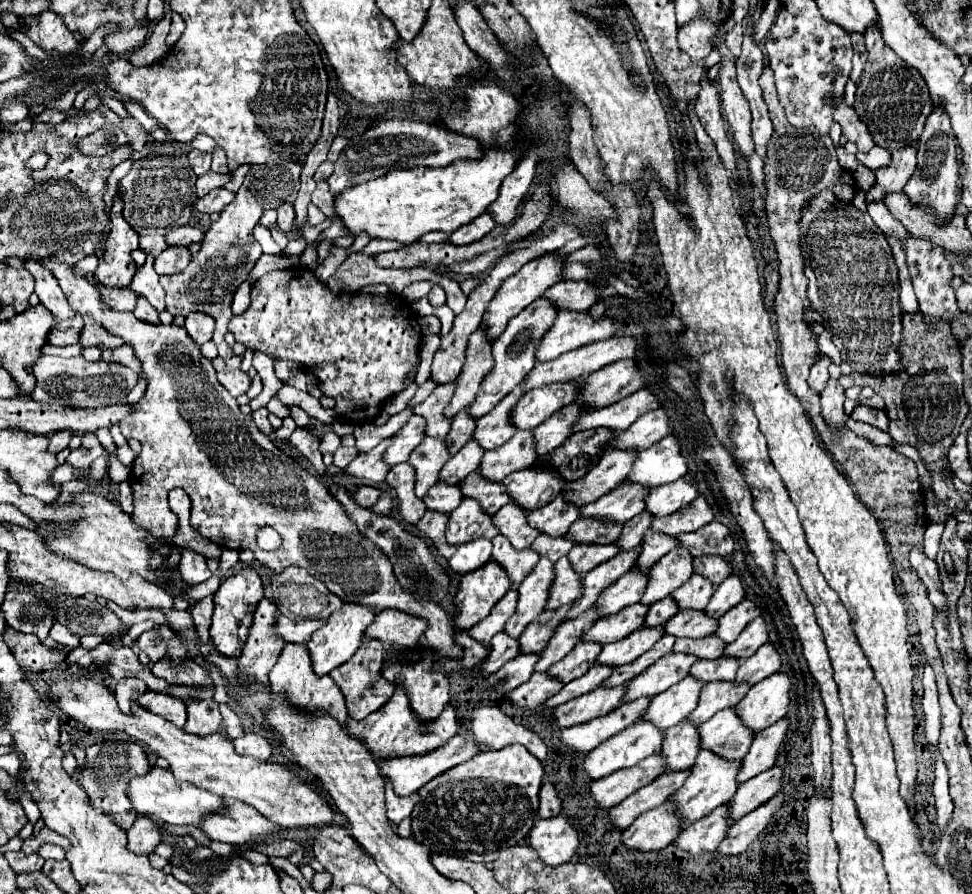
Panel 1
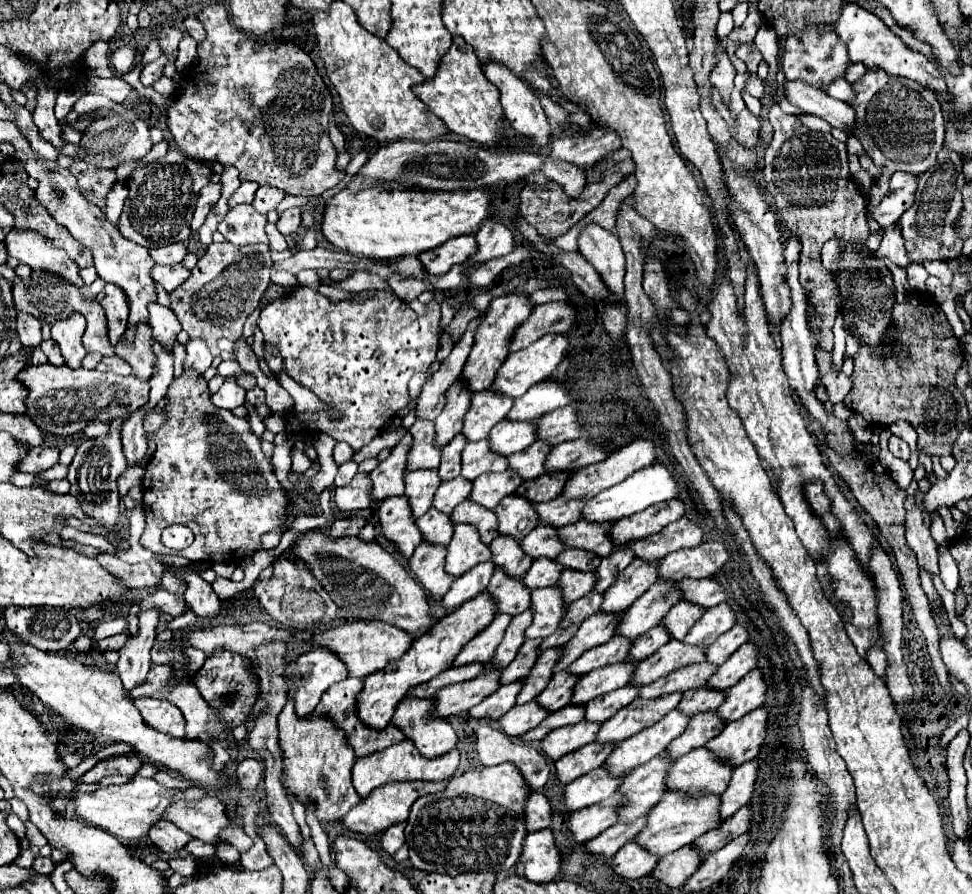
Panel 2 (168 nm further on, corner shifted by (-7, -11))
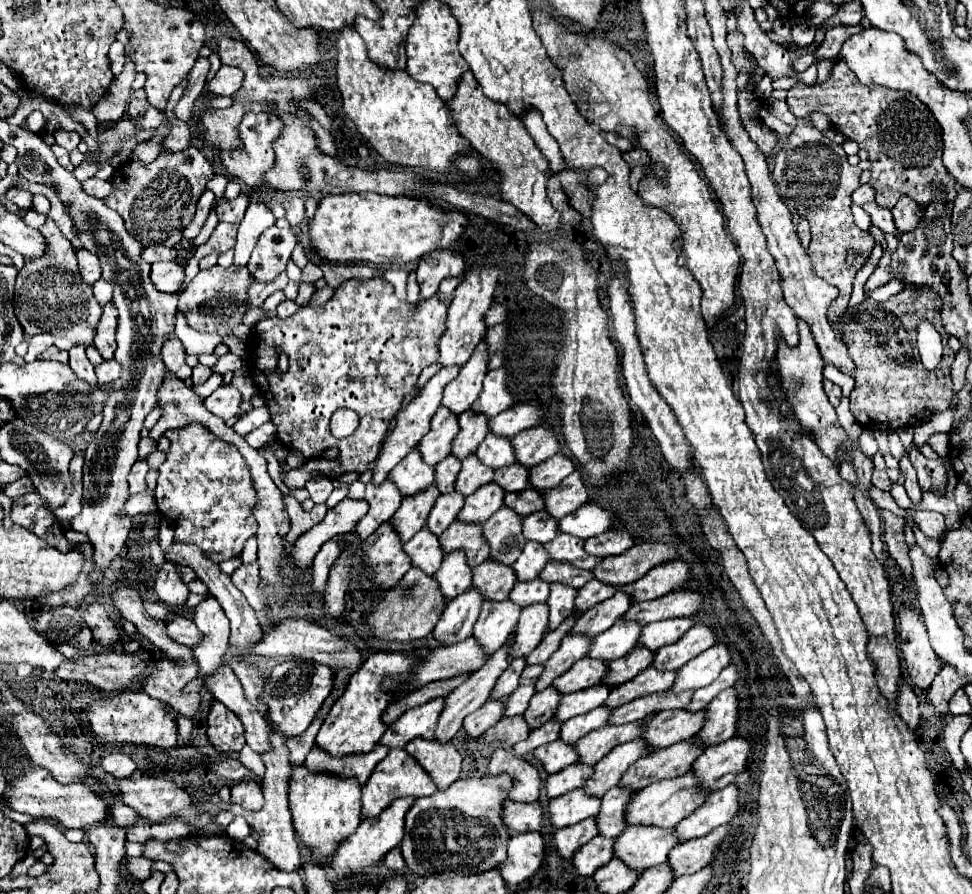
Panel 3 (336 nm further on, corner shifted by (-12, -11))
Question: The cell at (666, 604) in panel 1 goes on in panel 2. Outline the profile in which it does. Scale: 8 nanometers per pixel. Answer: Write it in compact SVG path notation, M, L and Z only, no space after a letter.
M663 625L653 627L651 631L647 631L645 635L641 635L639 639L635 639L627 661L643 661L649 655L653 655L661 645L665 645L671 639L671 635L667 635L667 631L663 631Z

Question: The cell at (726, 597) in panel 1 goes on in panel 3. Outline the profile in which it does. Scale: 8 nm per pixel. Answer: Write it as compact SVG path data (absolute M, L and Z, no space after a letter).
M694 625L676 643L664 645L654 653L652 667L660 671L678 671L684 663L710 649L716 643L714 633L706 625Z

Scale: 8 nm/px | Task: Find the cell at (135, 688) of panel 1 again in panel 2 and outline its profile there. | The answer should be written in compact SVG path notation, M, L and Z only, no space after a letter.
M145 611L139 615L139 633L119 651L117 675L123 681L125 691L131 691L145 683L145 677L151 669L149 651L155 641L155 627L159 611Z

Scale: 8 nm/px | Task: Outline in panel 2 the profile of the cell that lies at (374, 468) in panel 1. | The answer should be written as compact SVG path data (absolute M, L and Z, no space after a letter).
M357 473L349 485L337 487L333 501L341 511L349 511L349 513L369 509L373 505L369 473Z

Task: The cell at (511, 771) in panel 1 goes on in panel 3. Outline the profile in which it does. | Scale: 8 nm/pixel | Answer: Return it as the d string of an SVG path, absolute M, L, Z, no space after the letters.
M486 775L458 779L446 791L436 791L430 797L416 799L406 813L406 833L400 845L408 869L420 877L440 875L476 875L478 871L494 869L506 859L508 829L502 825L500 811L512 779L508 775Z

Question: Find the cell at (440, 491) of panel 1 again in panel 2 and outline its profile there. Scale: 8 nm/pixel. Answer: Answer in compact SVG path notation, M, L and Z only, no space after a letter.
M431 507L419 521L417 521L423 539L431 541L431 543L441 543L441 545L449 545L451 535L455 525L451 523L449 515L443 515L441 511L435 511L435 507Z

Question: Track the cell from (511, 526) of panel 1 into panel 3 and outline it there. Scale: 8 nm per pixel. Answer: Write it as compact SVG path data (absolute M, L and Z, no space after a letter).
M486 559L486 563L478 565L472 571L472 587L480 591L484 599L490 599L490 601L508 599L508 593L514 587L514 583L516 583L516 575L512 567L494 563L492 559Z

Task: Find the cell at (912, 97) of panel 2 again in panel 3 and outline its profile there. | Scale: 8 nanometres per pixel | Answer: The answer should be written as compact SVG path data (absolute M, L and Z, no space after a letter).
M840 59L824 83L816 83L808 89L790 89L786 103L794 117L806 119L808 123L812 123L810 113L824 113L834 131L868 151L872 167L870 185L876 189L876 201L882 207L894 207L902 195L910 195L920 207L928 207L936 191L944 191L948 201L954 201L956 181L942 165L940 125L914 95L866 87L852 75L844 59Z

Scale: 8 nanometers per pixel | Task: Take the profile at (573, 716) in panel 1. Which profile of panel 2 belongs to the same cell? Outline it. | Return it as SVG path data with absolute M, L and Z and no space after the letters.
M579 721L571 727L559 727L541 741L541 749L549 759L557 761L565 753L571 753L571 751L595 741L599 727L601 727L601 723L591 723L591 721Z

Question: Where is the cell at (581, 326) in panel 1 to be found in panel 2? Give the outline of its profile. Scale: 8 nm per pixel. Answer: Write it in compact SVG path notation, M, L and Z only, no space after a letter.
M559 333L559 335L543 335L543 339L537 339L531 347L517 351L517 353L509 353L507 361L501 365L501 369L497 371L497 377L493 381L493 387L505 395L511 397L521 397L531 385L547 379L557 365L565 359L565 353L569 349L569 337Z

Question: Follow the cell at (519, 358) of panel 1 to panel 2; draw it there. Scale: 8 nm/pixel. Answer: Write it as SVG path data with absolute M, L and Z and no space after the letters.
M487 387L483 391L477 391L471 399L471 407L465 415L465 427L463 435L467 441L479 441L485 439L497 423L501 423L507 417L507 411L513 407L511 397L501 395L493 387Z

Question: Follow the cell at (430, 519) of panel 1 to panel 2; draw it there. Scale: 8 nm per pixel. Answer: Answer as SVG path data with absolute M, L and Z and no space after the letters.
M421 543L409 561L409 567L417 575L417 579L423 583L423 587L435 599L443 599L443 595L449 591L451 583L455 581L455 579L451 579L451 575L447 575L445 567L443 567L445 555L447 555L445 547Z

